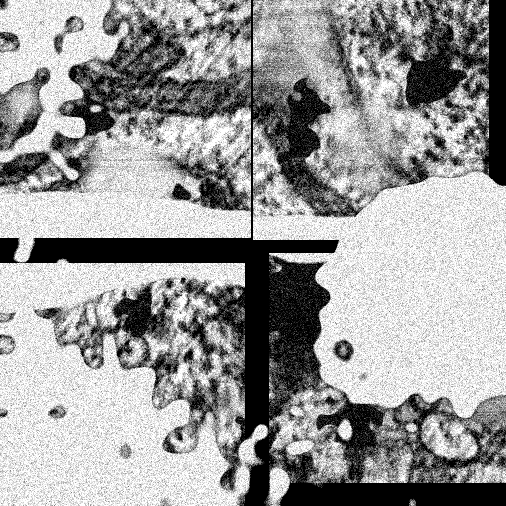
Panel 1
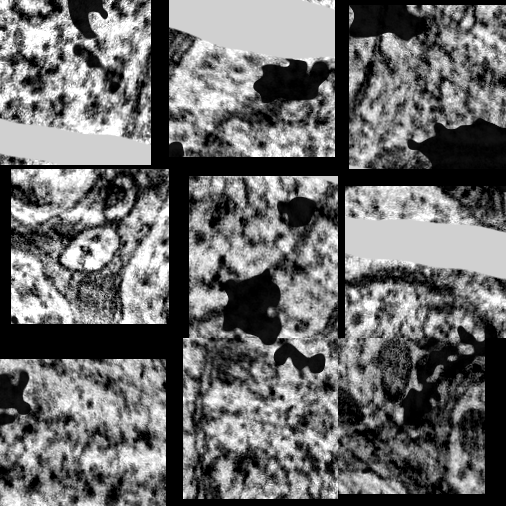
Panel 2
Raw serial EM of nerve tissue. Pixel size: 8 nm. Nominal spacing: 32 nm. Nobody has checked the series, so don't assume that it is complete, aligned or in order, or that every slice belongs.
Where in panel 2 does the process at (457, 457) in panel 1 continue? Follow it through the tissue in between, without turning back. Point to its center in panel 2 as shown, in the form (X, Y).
(90, 252)

